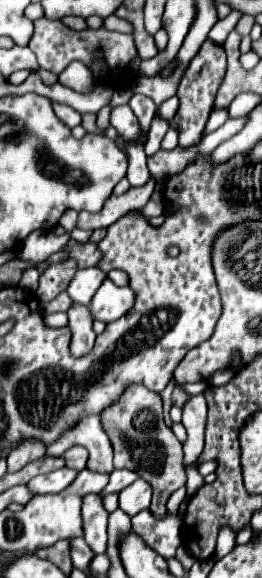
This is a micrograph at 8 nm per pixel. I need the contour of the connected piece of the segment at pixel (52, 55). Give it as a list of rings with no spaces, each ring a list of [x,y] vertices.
[[[39,18],[39,20],[35,20],[35,34],[33,34],[31,42],[29,42],[29,48],[35,52],[39,66],[41,66],[43,70],[53,72],[53,74],[61,74],[73,60],[79,60],[79,62],[83,62],[87,68],[91,68],[93,54],[95,54],[97,50],[101,50],[107,70],[109,70],[109,72],[117,70],[117,78],[113,78],[111,74],[109,74],[109,78],[107,78],[113,88],[129,86],[129,82],[133,80],[133,74],[131,74],[131,60],[137,56],[137,48],[135,48],[135,42],[133,42],[133,36],[131,36],[131,34],[109,32],[109,30],[105,30],[105,28],[75,32],[75,30],[67,28],[67,26],[65,26],[63,22],[59,22],[59,20],[45,20],[45,18]]]

